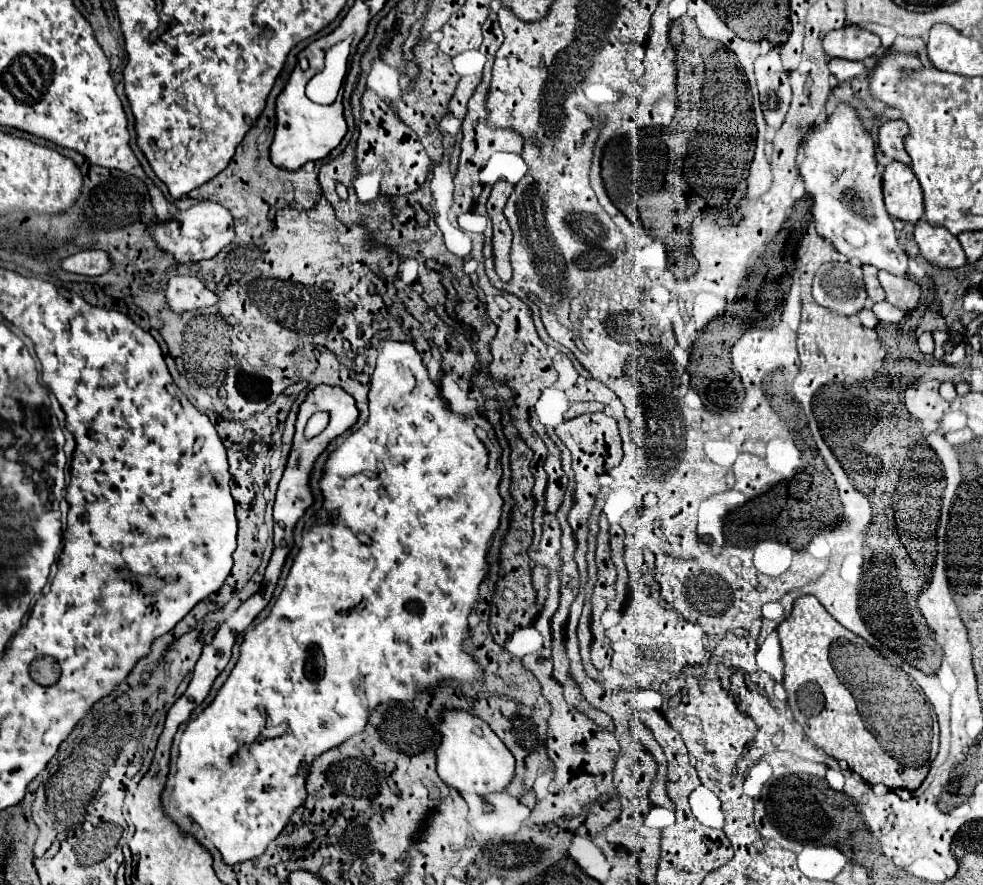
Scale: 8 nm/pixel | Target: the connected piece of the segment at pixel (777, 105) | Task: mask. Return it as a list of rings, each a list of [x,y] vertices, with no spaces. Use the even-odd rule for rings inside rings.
[[[774,46],[766,56],[760,56],[754,64],[762,112],[774,130],[784,122],[784,116],[790,106],[790,80],[788,72],[782,66],[780,52]]]

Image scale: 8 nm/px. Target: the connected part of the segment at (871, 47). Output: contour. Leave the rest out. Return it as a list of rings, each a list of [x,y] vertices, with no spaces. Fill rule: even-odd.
[[[848,24],[844,28],[832,30],[824,38],[824,50],[830,58],[864,60],[880,50],[880,38],[868,30]]]

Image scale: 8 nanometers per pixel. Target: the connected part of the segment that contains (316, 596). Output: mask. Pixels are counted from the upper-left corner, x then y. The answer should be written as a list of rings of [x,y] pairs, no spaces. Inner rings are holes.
[[[388,340],[376,360],[376,370],[370,378],[368,404],[370,404],[370,416],[366,424],[360,426],[356,432],[348,434],[324,464],[322,480],[318,482],[322,490],[322,508],[318,510],[314,524],[306,528],[302,534],[302,546],[294,558],[282,594],[272,606],[270,616],[246,632],[244,642],[240,644],[238,662],[228,680],[218,690],[212,704],[198,718],[188,722],[180,738],[180,756],[176,762],[178,772],[176,772],[172,802],[184,816],[192,818],[202,828],[204,836],[220,850],[228,866],[236,866],[246,860],[256,860],[266,852],[268,844],[276,840],[278,834],[284,830],[284,826],[290,822],[294,810],[304,804],[306,776],[310,774],[312,762],[326,750],[332,750],[340,746],[344,740],[362,734],[372,710],[376,710],[378,704],[392,700],[396,702],[414,700],[422,692],[430,692],[448,680],[456,682],[484,680],[484,668],[468,652],[464,652],[464,640],[468,632],[468,616],[472,614],[474,610],[472,606],[480,598],[480,582],[484,580],[486,574],[488,540],[492,538],[492,534],[500,524],[504,500],[498,492],[498,486],[502,482],[502,470],[490,468],[488,448],[478,438],[476,432],[478,420],[482,420],[482,416],[478,414],[460,416],[452,412],[444,402],[440,388],[430,380],[418,350],[408,342],[396,342],[396,340]],[[278,726],[282,726],[282,734],[276,732]]]

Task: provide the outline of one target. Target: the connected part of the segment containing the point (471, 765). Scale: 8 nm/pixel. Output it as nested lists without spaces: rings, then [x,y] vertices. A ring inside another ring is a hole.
[[[446,712],[444,722],[440,724],[442,742],[438,748],[436,764],[440,778],[458,792],[476,794],[480,798],[488,798],[496,792],[506,792],[510,782],[514,780],[514,756],[504,746],[504,742],[476,716],[464,712]]]

